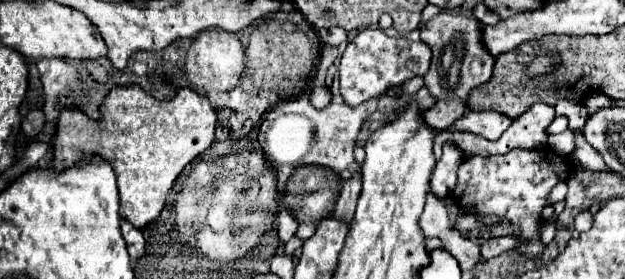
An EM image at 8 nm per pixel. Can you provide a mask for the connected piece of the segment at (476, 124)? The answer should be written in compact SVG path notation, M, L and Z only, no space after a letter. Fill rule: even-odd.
M468 110L464 114L464 118L460 118L458 122L454 122L454 130L458 132L472 132L476 136L482 136L486 140L498 140L502 136L502 132L510 126L510 118L498 112L490 112L490 110L482 110L482 112L472 112Z

